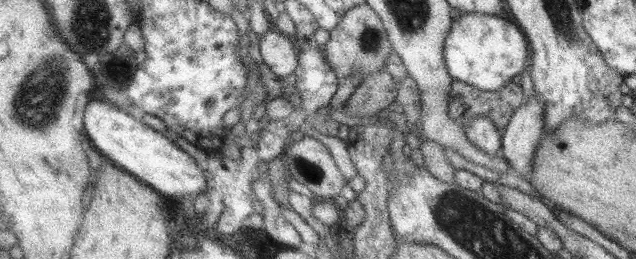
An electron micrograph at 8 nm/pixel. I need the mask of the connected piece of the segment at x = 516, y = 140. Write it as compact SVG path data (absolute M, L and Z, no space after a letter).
M535 95L510 118L501 139L502 157L526 179L532 174L536 150L543 135L543 101Z

